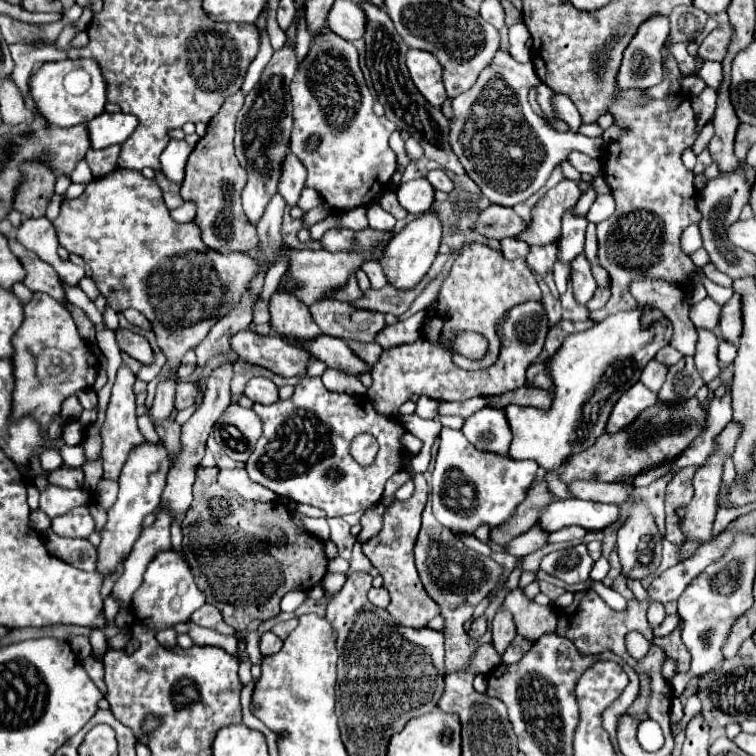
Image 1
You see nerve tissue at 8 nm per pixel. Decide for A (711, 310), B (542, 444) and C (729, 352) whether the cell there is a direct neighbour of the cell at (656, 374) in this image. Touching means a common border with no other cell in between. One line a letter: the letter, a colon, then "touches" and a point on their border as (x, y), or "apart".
A: apart
B: touches (644, 368)
C: apart

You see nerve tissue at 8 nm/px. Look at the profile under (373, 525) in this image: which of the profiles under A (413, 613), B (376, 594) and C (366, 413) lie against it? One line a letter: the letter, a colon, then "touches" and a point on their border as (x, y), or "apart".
A: touches (380, 530)
B: apart
C: touches (371, 505)

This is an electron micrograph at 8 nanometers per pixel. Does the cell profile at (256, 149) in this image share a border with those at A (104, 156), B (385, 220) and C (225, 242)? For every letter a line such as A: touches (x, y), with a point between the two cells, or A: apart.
A: apart
B: apart
C: touches (241, 166)

